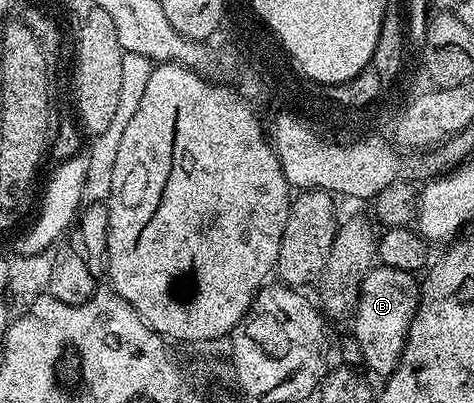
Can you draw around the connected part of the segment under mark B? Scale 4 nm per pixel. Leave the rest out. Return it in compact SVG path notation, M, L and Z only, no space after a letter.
M380 264L374 266L361 285L357 307L351 315L351 333L353 339L359 344L363 352L363 360L368 369L373 369L380 376L392 374L393 369L401 363L401 353L405 347L405 341L409 335L409 329L413 323L413 318L417 315L417 305L421 302L421 286L416 282L414 275L407 270L396 270L390 266Z

